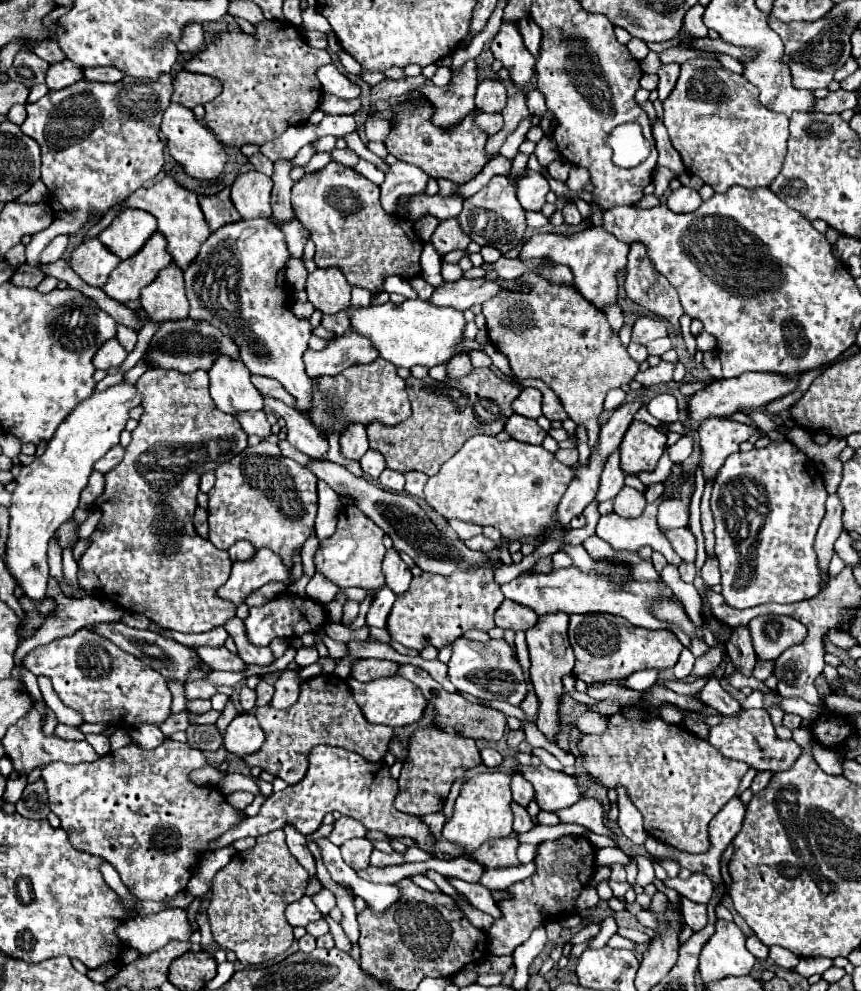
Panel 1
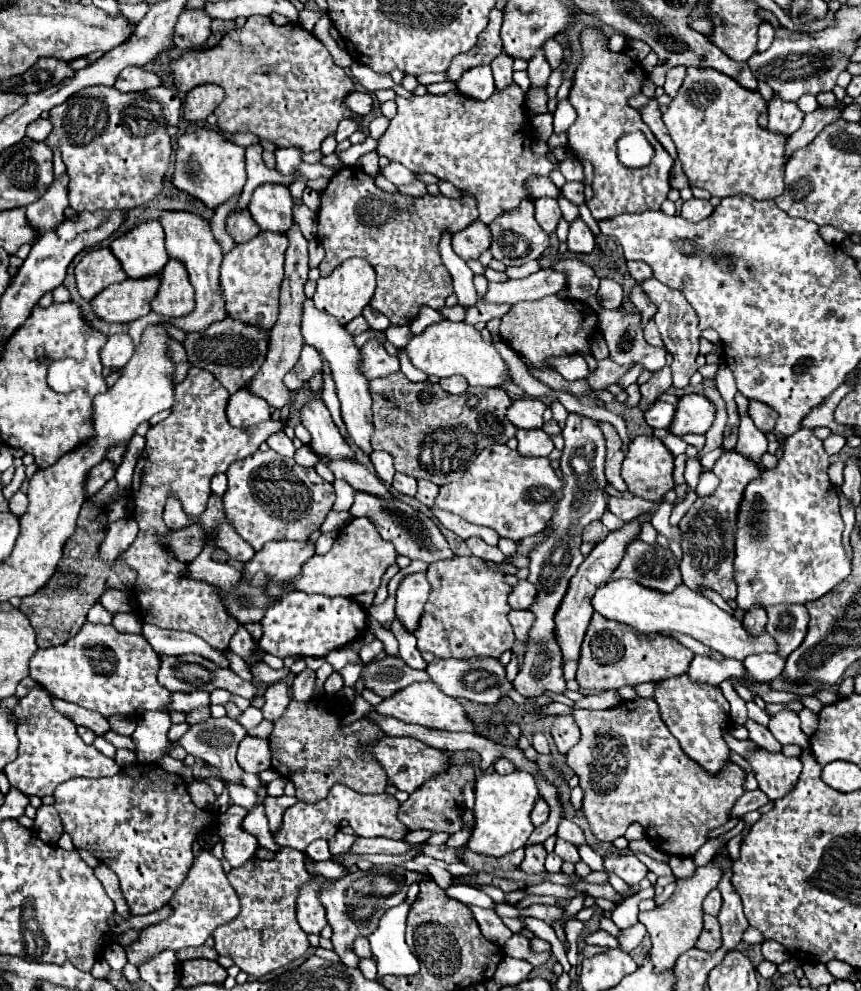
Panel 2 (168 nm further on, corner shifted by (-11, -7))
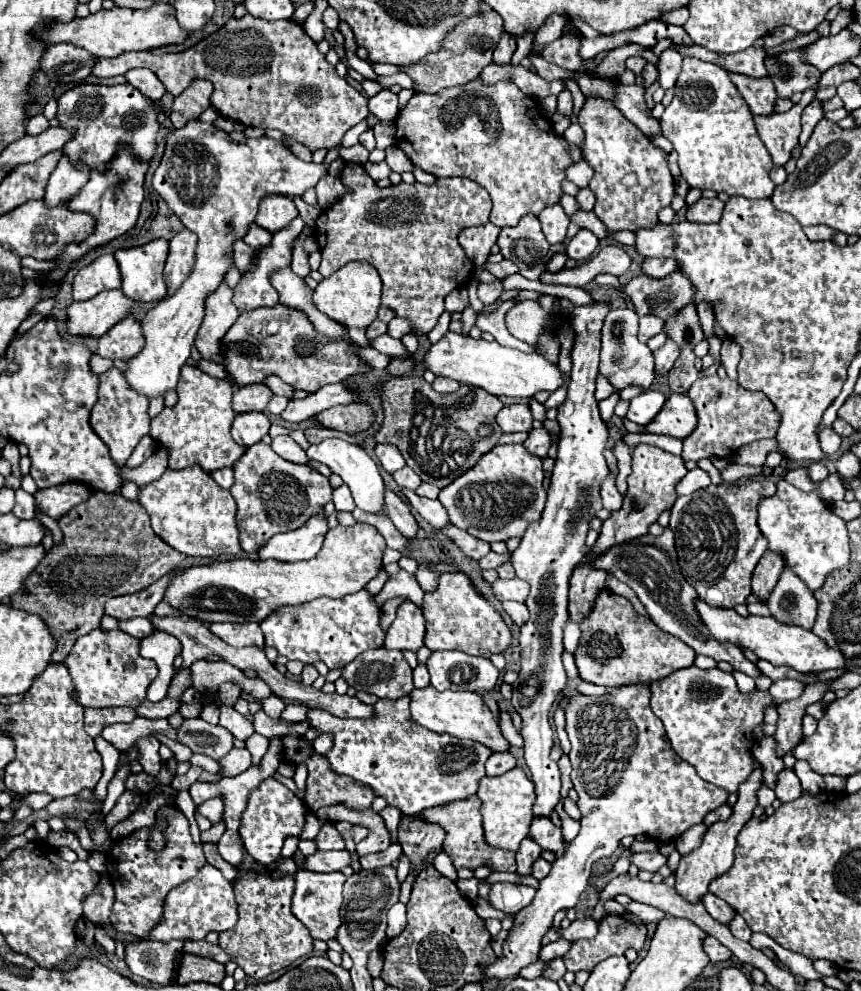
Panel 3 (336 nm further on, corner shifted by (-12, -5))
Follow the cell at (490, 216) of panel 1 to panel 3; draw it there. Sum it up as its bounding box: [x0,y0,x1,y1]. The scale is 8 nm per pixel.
[497,214,551,268]

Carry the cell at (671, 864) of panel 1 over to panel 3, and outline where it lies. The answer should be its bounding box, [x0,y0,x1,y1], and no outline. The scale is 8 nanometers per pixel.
[757,783,776,808]

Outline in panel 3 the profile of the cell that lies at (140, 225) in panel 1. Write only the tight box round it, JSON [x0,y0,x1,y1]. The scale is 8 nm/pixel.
[115,240,167,302]

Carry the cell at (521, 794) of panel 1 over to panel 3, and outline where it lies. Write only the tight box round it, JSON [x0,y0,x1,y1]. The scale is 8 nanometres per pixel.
[529,818,565,852]

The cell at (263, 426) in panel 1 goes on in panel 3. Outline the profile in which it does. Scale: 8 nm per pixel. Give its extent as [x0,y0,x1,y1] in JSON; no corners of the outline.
[271,436,309,464]

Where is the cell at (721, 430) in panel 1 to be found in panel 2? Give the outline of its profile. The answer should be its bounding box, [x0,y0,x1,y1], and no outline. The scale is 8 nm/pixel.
[678,448,760,600]

